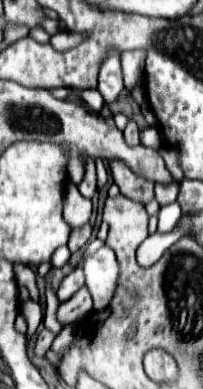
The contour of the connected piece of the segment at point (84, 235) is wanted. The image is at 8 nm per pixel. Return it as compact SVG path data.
M87 223L85 227L79 227L79 229L73 229L71 231L71 235L69 235L69 251L71 253L75 253L77 249L81 249L87 241L89 241L89 237L91 237L91 225Z

